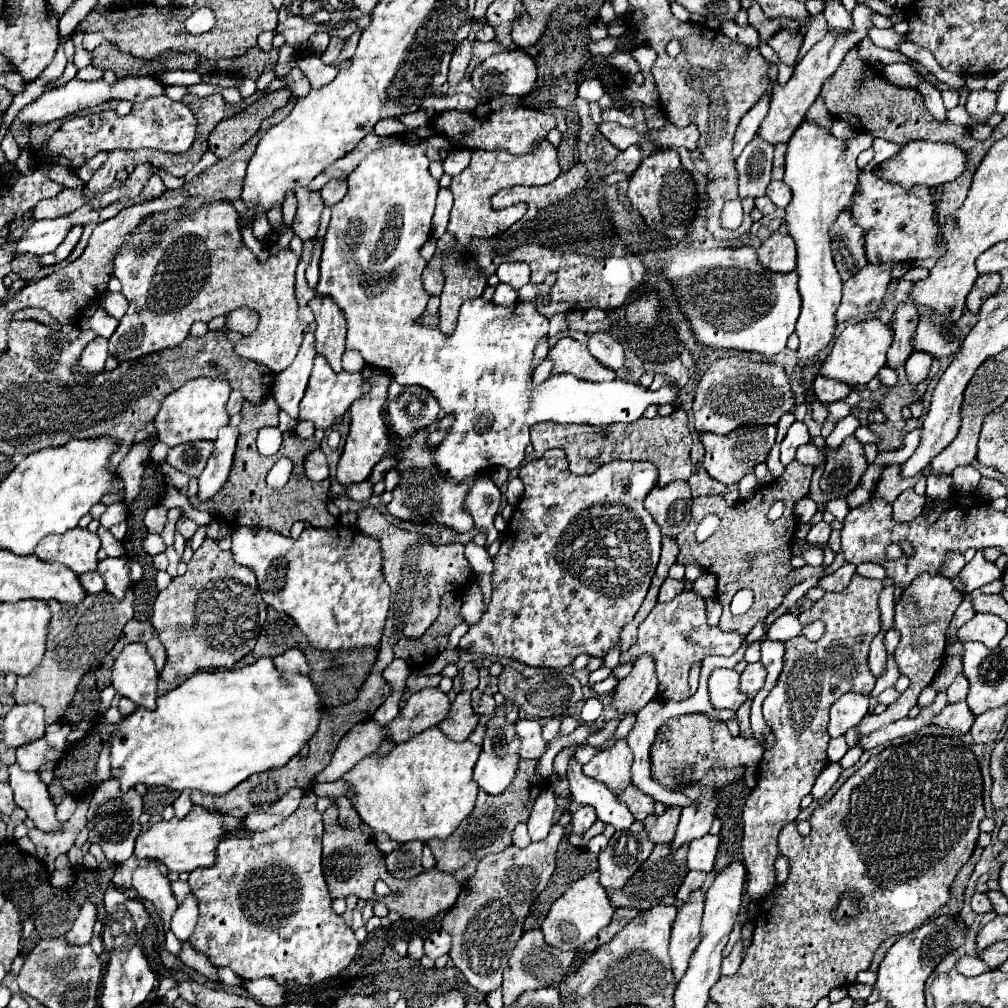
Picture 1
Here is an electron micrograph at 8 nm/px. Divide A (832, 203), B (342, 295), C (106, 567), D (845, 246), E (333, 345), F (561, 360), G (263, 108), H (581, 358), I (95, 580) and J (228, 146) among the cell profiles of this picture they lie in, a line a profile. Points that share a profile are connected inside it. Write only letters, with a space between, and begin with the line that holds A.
A
B
C
D
E
F H
G J
I

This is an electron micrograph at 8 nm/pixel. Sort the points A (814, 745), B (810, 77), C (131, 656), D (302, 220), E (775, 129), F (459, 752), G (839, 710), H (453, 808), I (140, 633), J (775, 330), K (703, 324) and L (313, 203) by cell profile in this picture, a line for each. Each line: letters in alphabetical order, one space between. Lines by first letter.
A
B E
C
D L
F H
G
I
J K

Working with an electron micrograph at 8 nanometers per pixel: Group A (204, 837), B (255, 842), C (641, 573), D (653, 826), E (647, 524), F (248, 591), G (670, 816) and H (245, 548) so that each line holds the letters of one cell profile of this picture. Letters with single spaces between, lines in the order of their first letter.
A
B
C E
D G
F
H

